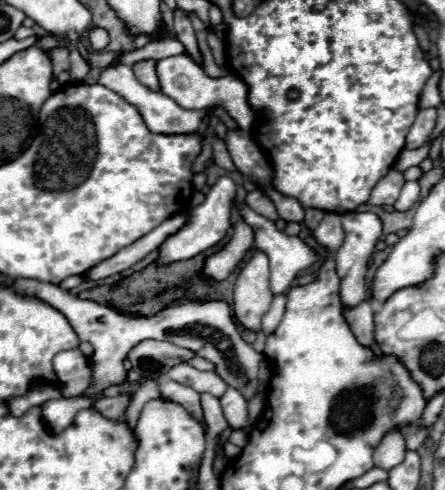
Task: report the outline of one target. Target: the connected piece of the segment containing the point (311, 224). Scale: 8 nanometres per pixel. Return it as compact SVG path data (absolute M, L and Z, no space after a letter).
M308 208L308 210L306 210L306 216L304 216L304 222L302 222L302 224L304 224L308 230L314 230L314 228L320 224L322 216L324 216L324 212L322 212L322 210Z

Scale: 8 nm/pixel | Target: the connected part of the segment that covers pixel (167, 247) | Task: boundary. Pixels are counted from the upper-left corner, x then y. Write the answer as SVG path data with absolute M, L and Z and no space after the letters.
M220 176L218 182L210 188L206 200L194 208L188 208L188 226L184 226L184 230L180 230L180 234L172 234L172 238L168 238L168 242L164 242L164 246L160 246L156 262L178 262L178 260L192 258L192 256L216 246L226 236L226 230L230 226L230 212L234 206L232 204L234 196L236 196L236 184L232 182L232 178Z

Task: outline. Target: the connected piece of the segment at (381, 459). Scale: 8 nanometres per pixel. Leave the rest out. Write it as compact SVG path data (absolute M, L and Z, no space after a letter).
M390 430L382 438L380 446L376 446L376 450L374 450L374 466L380 466L380 468L390 470L398 462L402 462L404 454L406 454L404 434L400 430Z

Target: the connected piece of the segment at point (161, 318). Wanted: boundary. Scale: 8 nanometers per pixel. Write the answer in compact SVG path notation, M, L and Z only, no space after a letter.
M14 278L12 290L20 290L20 294L36 294L42 302L48 302L52 308L60 310L72 328L76 330L80 340L86 340L94 346L94 358L92 358L92 372L94 372L94 384L86 390L86 396L94 396L102 392L110 384L118 384L126 376L126 368L122 366L124 350L118 346L134 346L146 338L150 340L166 340L176 346L184 346L188 350L196 350L196 356L206 358L214 364L214 372L232 388L240 390L246 400L252 400L258 394L258 368L264 360L262 352L256 352L250 344L246 344L240 338L238 326L232 318L230 306L224 300L216 302L186 302L180 306L168 306L160 310L154 316L128 316L120 314L110 306L82 300L78 296L72 296L70 292L62 290L56 284L26 280L26 278Z

